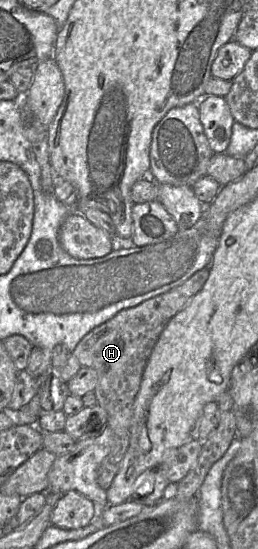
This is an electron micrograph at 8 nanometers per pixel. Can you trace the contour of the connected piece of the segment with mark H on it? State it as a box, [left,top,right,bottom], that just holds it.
[73,266,209,490]

